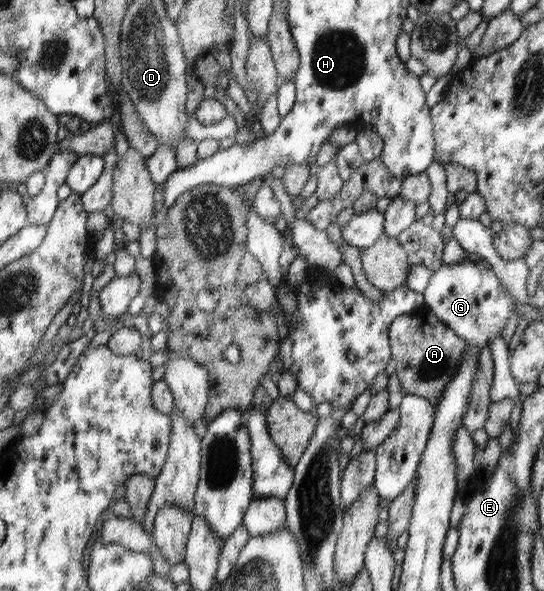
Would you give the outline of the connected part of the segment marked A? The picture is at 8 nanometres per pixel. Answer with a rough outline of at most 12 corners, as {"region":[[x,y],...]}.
{"region":[[425,307],[390,327],[403,392],[435,405],[466,341]]}

